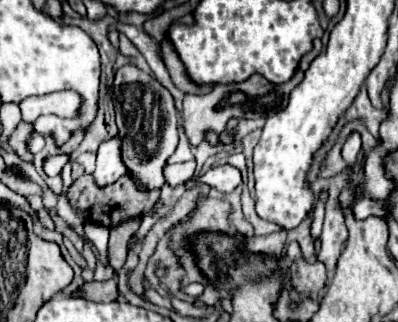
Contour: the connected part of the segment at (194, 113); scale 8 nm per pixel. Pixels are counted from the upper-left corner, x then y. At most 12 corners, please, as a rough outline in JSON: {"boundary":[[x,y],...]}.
{"boundary":[[260,74],[184,98],[190,144],[222,132],[234,118],[272,116],[300,84]]}

